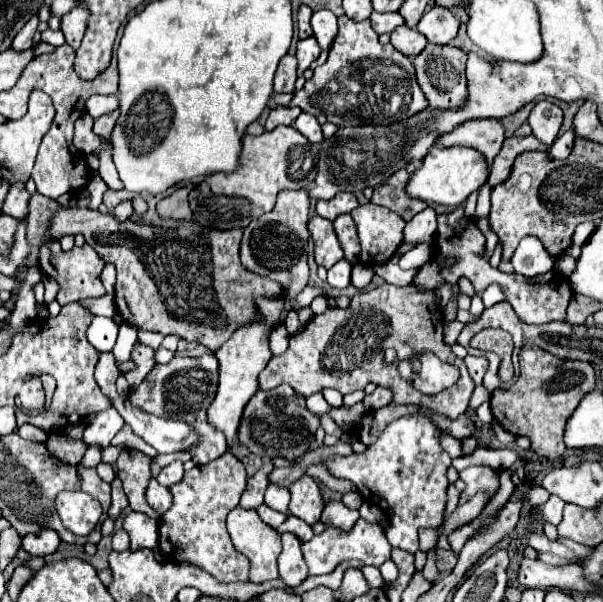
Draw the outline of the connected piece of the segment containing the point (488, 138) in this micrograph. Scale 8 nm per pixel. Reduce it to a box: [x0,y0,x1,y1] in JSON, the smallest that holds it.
[438,120,504,164]

